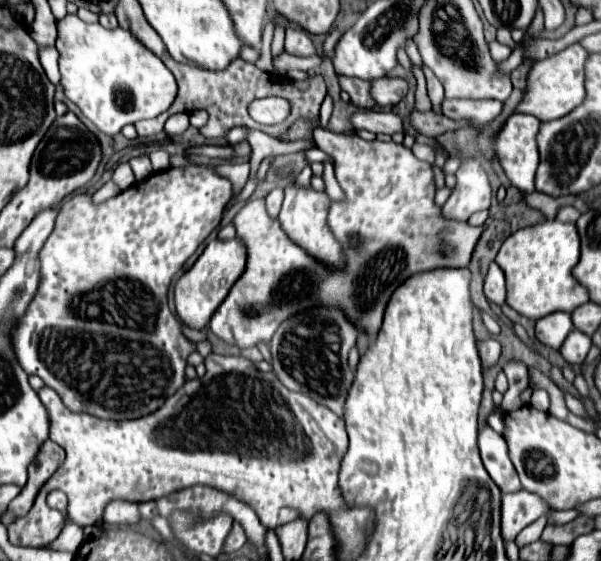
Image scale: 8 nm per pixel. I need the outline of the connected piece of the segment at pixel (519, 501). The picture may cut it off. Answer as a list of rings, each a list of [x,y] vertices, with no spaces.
[[[506,493],[502,495],[502,537],[514,539],[526,525],[546,515],[550,505],[536,493]]]

